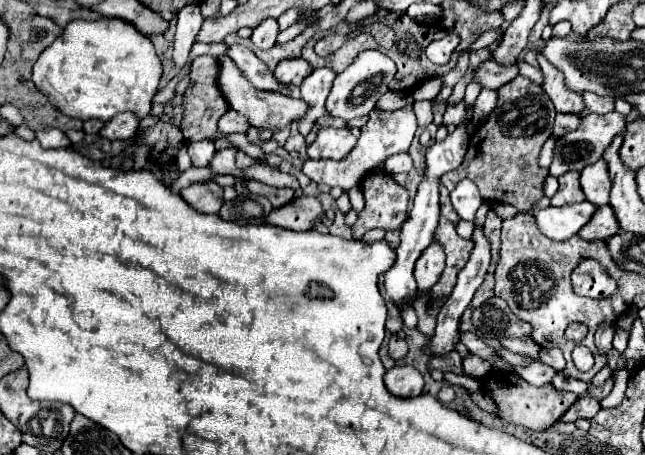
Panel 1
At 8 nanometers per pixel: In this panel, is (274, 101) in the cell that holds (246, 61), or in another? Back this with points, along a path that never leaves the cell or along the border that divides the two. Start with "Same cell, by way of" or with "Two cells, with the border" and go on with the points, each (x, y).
Two cells, with the border (228, 55), (236, 63), (244, 78), (248, 80), (249, 85), (252, 85), (256, 90), (280, 92), (280, 94), (286, 95)

